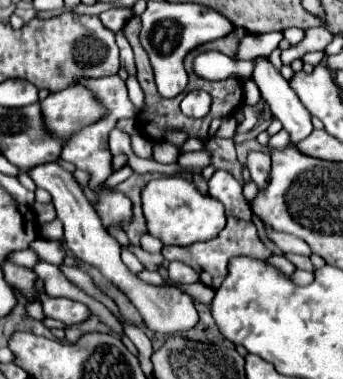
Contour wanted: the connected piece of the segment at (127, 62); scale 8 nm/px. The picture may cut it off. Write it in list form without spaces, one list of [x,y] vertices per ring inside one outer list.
[[[123,31],[117,33],[117,45],[121,49],[121,67],[129,73],[129,75],[135,75],[135,59],[133,59],[133,49],[131,45],[125,41],[123,37]]]

